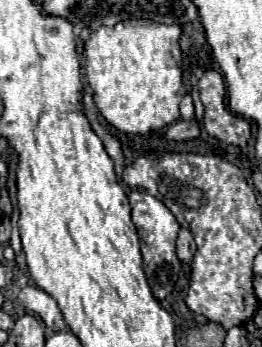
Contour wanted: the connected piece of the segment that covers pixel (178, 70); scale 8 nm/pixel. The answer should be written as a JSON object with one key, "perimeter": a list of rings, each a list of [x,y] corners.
{"perimeter":[[[124,20],[116,26],[102,26],[90,34],[84,42],[84,76],[94,92],[94,102],[100,114],[120,132],[126,134],[146,134],[152,130],[160,130],[180,118],[178,104],[182,100],[182,52],[178,46],[180,26],[176,24],[158,24],[150,20]]]}

